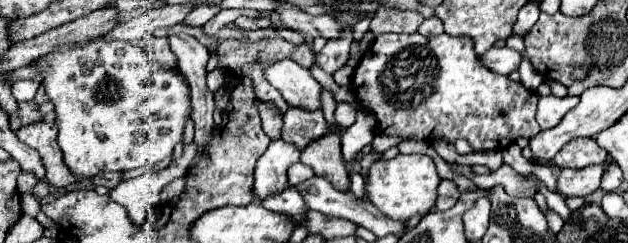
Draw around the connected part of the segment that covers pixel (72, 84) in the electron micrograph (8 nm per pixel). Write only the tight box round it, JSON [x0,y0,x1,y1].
[35,36,191,176]

